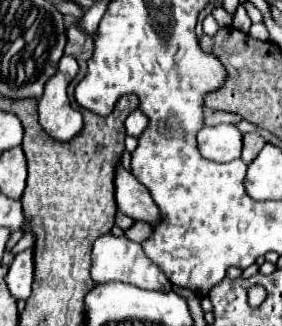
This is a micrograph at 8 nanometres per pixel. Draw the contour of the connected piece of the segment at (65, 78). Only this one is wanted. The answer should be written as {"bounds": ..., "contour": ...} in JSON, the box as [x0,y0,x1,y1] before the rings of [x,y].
{"bounds":[38,56,82,140],"contour":[[[62,56],[56,74],[44,88],[38,100],[40,126],[54,140],[72,140],[82,130],[82,114],[70,106],[66,88],[78,74],[78,64],[72,56]]]}

